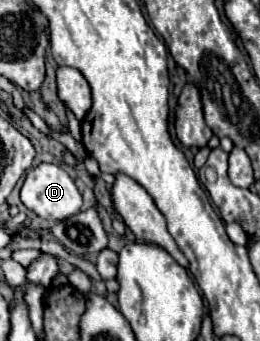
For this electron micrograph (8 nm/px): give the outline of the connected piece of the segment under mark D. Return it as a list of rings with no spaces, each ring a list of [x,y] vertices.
[[[41,163],[27,171],[25,183],[21,187],[21,203],[29,211],[37,213],[39,217],[43,217],[47,221],[63,221],[65,217],[71,217],[73,213],[77,213],[81,209],[83,199],[81,199],[79,189],[75,187],[75,181],[69,177],[69,173],[61,165]]]

